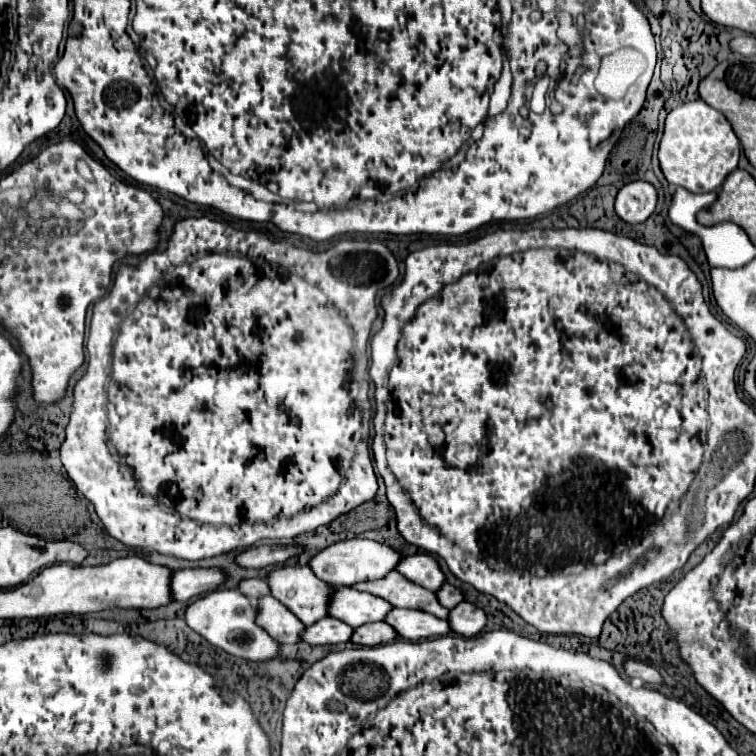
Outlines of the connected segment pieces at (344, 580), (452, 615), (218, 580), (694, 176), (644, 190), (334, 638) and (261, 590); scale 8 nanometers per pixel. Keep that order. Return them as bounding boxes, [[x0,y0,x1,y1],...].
[[309,538,403,586],[449,602,487,636],[171,568,227,602],[659,100,741,192],[615,180,657,224],[301,616,353,646],[239,578,269,600]]

